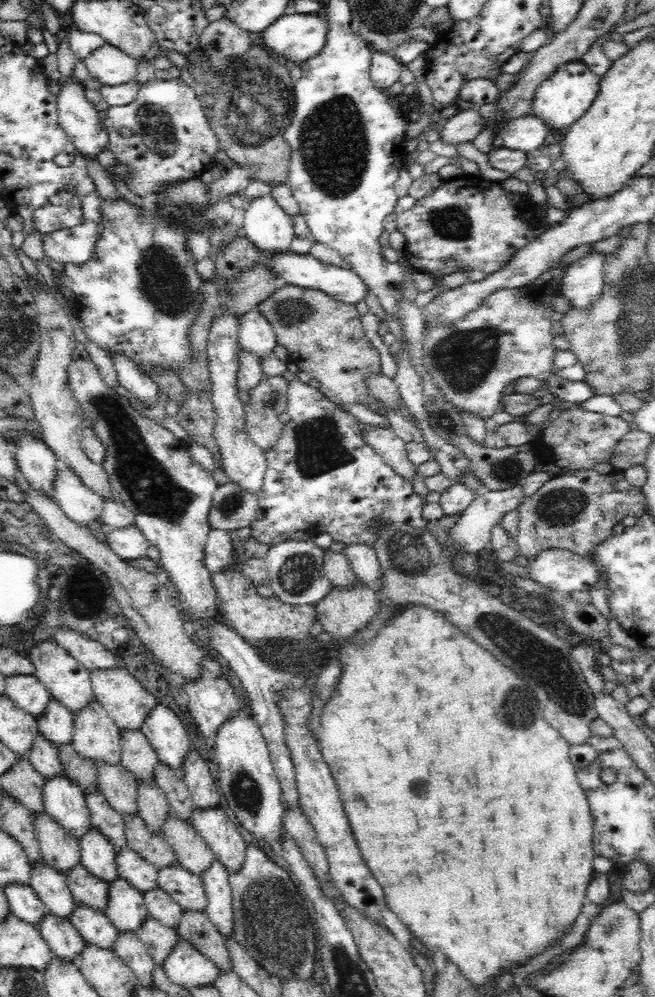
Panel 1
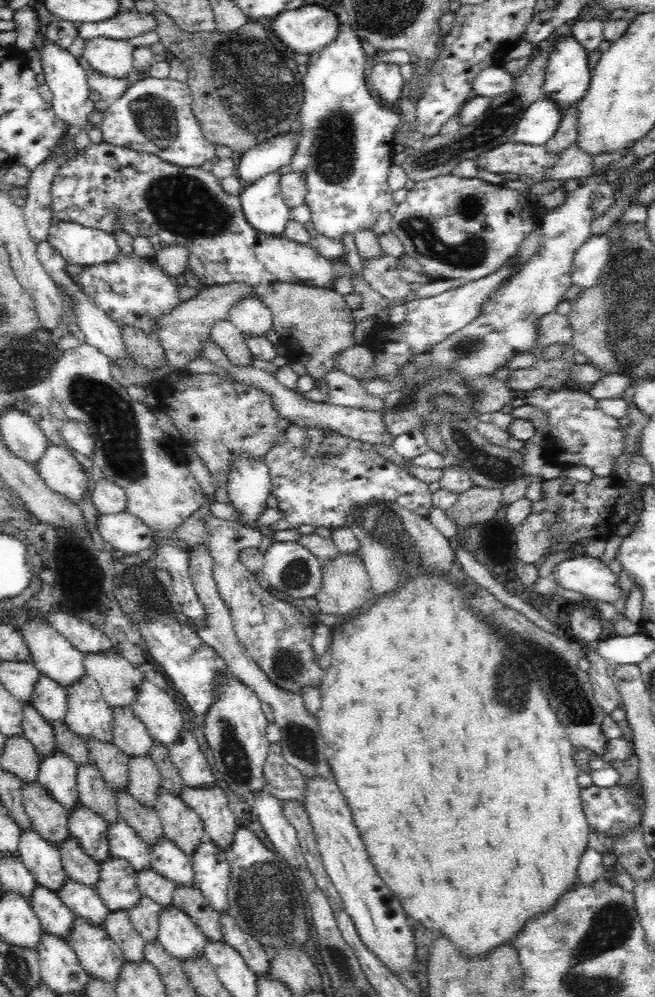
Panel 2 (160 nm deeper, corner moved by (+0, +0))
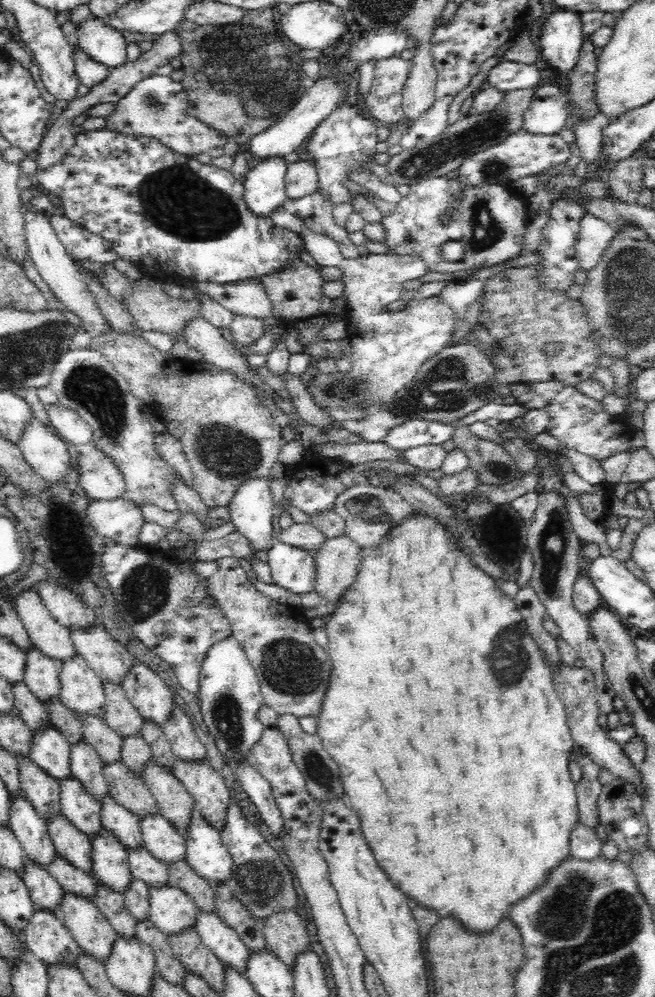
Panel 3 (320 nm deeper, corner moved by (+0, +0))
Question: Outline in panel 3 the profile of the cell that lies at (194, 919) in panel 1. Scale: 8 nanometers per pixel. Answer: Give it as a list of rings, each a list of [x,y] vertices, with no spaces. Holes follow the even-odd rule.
[[[185,858],[169,864],[168,883],[190,895],[190,899],[200,912],[215,912],[216,887],[208,879],[200,877]]]

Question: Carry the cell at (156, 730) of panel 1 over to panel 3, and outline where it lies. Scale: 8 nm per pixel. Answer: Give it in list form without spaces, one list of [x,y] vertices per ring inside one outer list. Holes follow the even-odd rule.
[[[134,660],[121,685],[137,712],[163,728],[176,705],[172,689],[162,678],[150,667]]]

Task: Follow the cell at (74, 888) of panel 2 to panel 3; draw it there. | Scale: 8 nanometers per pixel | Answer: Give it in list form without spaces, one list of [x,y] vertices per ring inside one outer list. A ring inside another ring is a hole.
[[[58,854],[54,857],[47,866],[47,871],[62,886],[64,892],[74,893],[92,901],[95,899],[93,878],[83,870],[72,866],[62,855]]]

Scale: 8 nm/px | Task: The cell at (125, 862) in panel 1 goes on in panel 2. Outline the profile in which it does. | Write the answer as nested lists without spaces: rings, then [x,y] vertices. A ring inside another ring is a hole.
[[[119,816],[108,825],[107,835],[111,854],[128,860],[136,872],[151,866],[150,846],[140,839],[127,820]]]

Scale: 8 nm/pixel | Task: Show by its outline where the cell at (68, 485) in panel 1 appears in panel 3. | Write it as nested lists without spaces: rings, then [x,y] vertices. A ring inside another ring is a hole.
[[[32,417],[24,429],[19,448],[26,463],[48,482],[63,482],[73,468],[66,442],[38,418]]]

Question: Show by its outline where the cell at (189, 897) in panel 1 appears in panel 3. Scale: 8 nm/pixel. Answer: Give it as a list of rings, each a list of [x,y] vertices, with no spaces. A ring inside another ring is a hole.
[[[155,812],[144,815],[139,825],[145,847],[152,856],[168,864],[185,858],[185,837],[162,814]]]

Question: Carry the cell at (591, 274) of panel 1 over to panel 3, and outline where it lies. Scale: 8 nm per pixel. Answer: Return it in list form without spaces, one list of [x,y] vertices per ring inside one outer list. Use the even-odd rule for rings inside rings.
[[[586,213],[579,222],[578,241],[575,244],[575,258],[578,269],[588,272],[602,256],[617,231],[606,221]]]

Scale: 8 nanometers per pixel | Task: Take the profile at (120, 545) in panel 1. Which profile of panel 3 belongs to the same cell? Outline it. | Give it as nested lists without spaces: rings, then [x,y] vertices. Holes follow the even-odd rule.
[[[123,497],[118,500],[89,500],[87,517],[104,538],[128,547],[142,546],[139,532],[145,520],[142,511]]]

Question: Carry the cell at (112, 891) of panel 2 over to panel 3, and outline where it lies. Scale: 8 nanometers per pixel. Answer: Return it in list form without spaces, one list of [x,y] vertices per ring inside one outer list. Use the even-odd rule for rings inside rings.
[[[103,826],[91,840],[91,849],[94,879],[116,892],[125,894],[133,877],[126,847],[112,831]]]

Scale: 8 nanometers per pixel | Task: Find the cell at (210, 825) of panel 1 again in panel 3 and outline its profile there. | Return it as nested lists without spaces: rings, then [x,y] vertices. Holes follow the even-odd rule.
[[[208,757],[191,761],[176,759],[173,773],[192,795],[193,808],[200,811],[204,819],[219,831],[224,826],[231,801],[224,775],[212,767]]]

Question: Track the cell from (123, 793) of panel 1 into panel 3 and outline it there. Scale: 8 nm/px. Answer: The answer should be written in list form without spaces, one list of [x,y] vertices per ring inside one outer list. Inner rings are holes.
[[[84,716],[81,719],[83,740],[94,745],[104,764],[120,761],[123,738],[100,717]]]

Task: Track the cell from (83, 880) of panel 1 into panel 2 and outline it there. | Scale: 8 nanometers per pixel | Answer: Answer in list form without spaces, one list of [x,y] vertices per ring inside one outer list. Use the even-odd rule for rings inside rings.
[[[70,835],[57,848],[67,876],[70,879],[74,879],[74,881],[84,883],[95,889],[100,876],[101,864],[84,853],[84,849],[78,843],[78,839]]]

